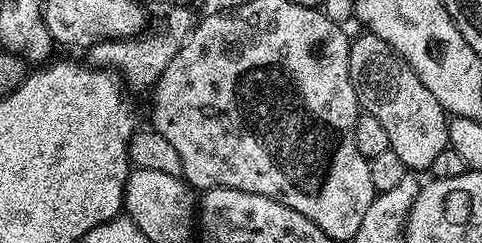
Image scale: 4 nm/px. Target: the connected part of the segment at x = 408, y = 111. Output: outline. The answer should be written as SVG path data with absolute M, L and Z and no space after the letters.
M368 30L351 39L348 70L359 109L382 123L388 133L390 148L399 156L400 162L404 162L406 169L414 174L429 170L440 150L448 146L450 120L442 109L440 97L420 82L412 66L408 66L399 52L394 52L388 42L376 38L376 34Z

